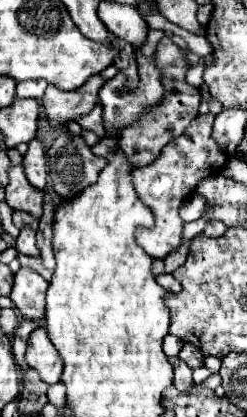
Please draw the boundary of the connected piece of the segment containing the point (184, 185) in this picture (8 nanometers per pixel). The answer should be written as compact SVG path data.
M197 115L195 121L183 131L183 135L175 137L169 145L163 147L159 157L145 167L135 169L135 191L139 193L139 199L151 207L155 225L153 227L139 227L135 231L135 241L155 259L165 259L169 253L177 251L181 245L181 231L183 231L183 219L179 217L181 203L191 195L191 191L197 187L197 183L213 173L219 171L219 145L211 137L215 115Z

